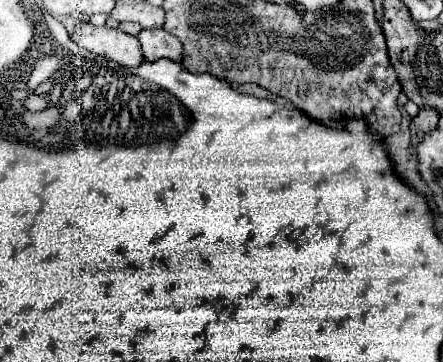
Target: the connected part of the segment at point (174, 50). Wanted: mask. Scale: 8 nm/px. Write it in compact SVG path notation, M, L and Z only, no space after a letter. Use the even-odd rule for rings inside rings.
M163 28L141 30L137 34L137 40L141 44L145 62L155 62L159 58L169 58L175 62L181 60L181 42Z

